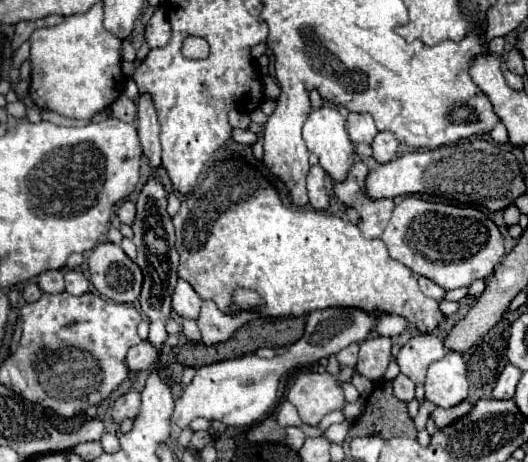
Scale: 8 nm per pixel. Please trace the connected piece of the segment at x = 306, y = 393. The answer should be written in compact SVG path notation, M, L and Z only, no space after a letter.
M344 366L338 374L328 374L328 372L308 372L300 374L292 390L288 390L288 400L298 408L300 418L316 426L326 414L334 410L344 408L344 392L342 384L350 382L352 376L356 374L356 368Z

